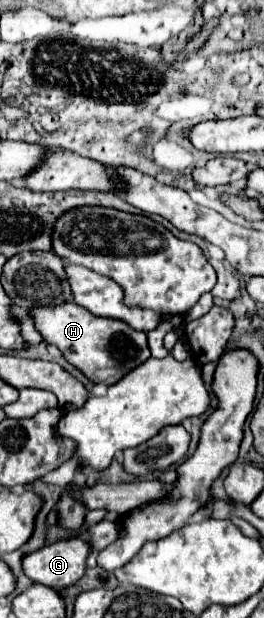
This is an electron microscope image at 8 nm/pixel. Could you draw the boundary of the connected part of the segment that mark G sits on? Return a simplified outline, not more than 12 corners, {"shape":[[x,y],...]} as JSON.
{"shape":[[70,537],[26,555],[34,583],[60,591],[84,575],[90,549]]}

